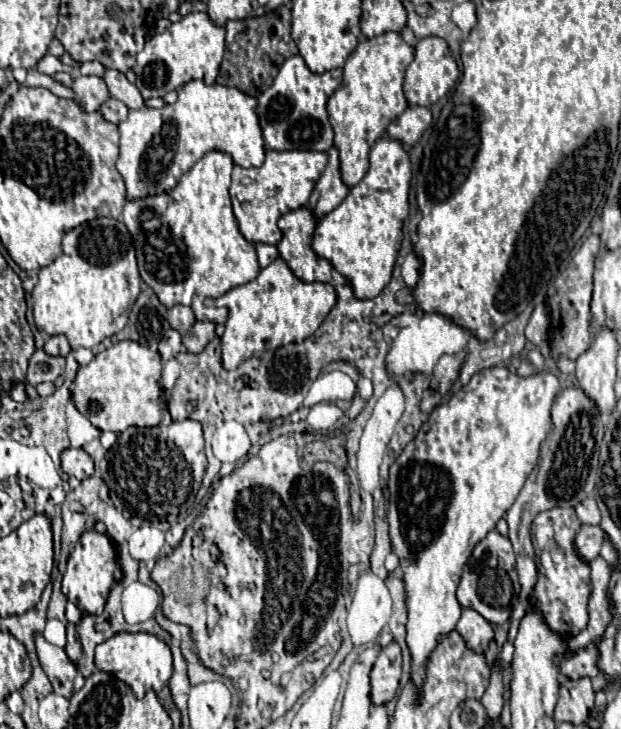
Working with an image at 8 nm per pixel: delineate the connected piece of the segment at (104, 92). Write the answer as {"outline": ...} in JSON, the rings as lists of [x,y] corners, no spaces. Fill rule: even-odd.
{"outline":[[[81,76],[73,82],[75,102],[81,106],[83,112],[95,112],[99,106],[109,98],[109,90],[105,82],[97,76]]]}

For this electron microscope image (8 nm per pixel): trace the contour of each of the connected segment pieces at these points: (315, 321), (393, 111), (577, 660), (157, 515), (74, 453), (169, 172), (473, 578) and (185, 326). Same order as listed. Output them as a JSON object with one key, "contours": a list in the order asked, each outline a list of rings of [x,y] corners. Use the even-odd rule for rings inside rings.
{"contours":[[[[277,258],[273,264],[263,268],[255,280],[235,286],[217,298],[217,306],[225,306],[229,310],[225,332],[221,336],[223,368],[233,370],[257,352],[275,350],[285,344],[309,338],[335,306],[335,300],[337,296],[331,284],[301,282],[289,270],[285,260]]],[[[387,32],[375,38],[359,40],[359,46],[343,66],[343,82],[327,102],[329,122],[335,138],[333,146],[339,150],[341,178],[353,188],[369,168],[369,150],[387,130],[387,124],[395,120],[405,108],[403,76],[405,68],[413,60],[413,46],[405,44],[401,34]]],[[[589,644],[589,648],[581,648],[581,652],[573,652],[573,656],[563,656],[559,662],[559,670],[573,680],[589,676],[594,690],[597,690],[597,686],[601,686],[601,673],[597,667],[598,655],[597,646]]],[[[183,420],[183,422],[171,422],[169,426],[153,426],[153,428],[129,428],[119,434],[115,448],[111,450],[109,458],[109,474],[107,474],[107,486],[109,486],[109,498],[113,500],[117,510],[125,510],[131,516],[137,516],[145,522],[175,522],[181,504],[199,490],[203,474],[207,468],[207,458],[203,450],[203,430],[201,424],[195,420]]],[[[67,448],[61,454],[61,468],[63,468],[65,474],[75,476],[77,480],[85,480],[93,474],[93,460],[81,448],[79,450],[77,448]]],[[[191,80],[179,90],[175,104],[165,108],[131,110],[129,118],[119,124],[121,152],[117,170],[121,172],[129,200],[169,192],[193,164],[211,150],[225,152],[241,168],[259,168],[265,160],[263,134],[255,114],[257,100],[231,86],[207,86],[201,80]]],[[[497,530],[489,532],[485,540],[481,540],[461,574],[461,584],[457,588],[457,600],[465,608],[477,610],[491,624],[505,624],[511,618],[511,596],[513,596],[513,580],[511,572],[515,570],[515,556],[509,544],[509,538],[501,536]]],[[[181,304],[169,308],[169,324],[171,324],[171,328],[179,330],[181,334],[189,332],[189,328],[195,324],[193,310],[187,306],[181,306]]]]}

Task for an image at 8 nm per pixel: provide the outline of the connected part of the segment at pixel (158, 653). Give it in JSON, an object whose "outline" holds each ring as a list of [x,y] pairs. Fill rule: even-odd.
{"outline":[[[121,632],[99,644],[95,650],[95,666],[103,672],[115,674],[119,680],[131,686],[137,698],[143,698],[149,690],[155,690],[159,694],[173,674],[173,658],[169,646],[157,636],[145,632],[137,632],[137,634]]]}

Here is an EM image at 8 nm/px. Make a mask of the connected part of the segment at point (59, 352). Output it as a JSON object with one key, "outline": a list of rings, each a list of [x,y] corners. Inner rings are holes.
{"outline":[[[51,336],[51,338],[45,342],[43,350],[45,350],[49,356],[67,356],[67,354],[71,352],[71,346],[69,346],[69,342],[67,342],[65,336]]]}

